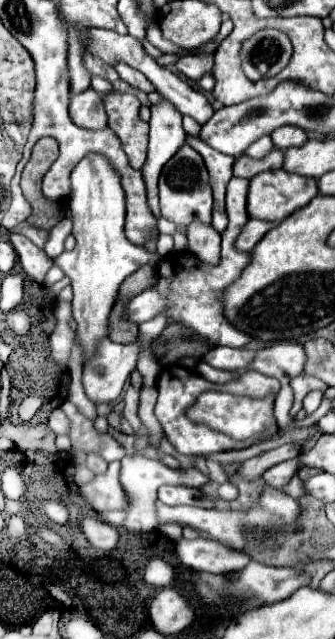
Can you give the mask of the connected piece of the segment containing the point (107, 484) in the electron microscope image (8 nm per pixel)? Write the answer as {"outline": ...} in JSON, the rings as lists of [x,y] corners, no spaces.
{"outline":[[[112,461],[108,471],[96,475],[90,483],[80,487],[80,495],[94,511],[110,511],[110,509],[124,509],[126,497],[118,481],[120,461]]]}

